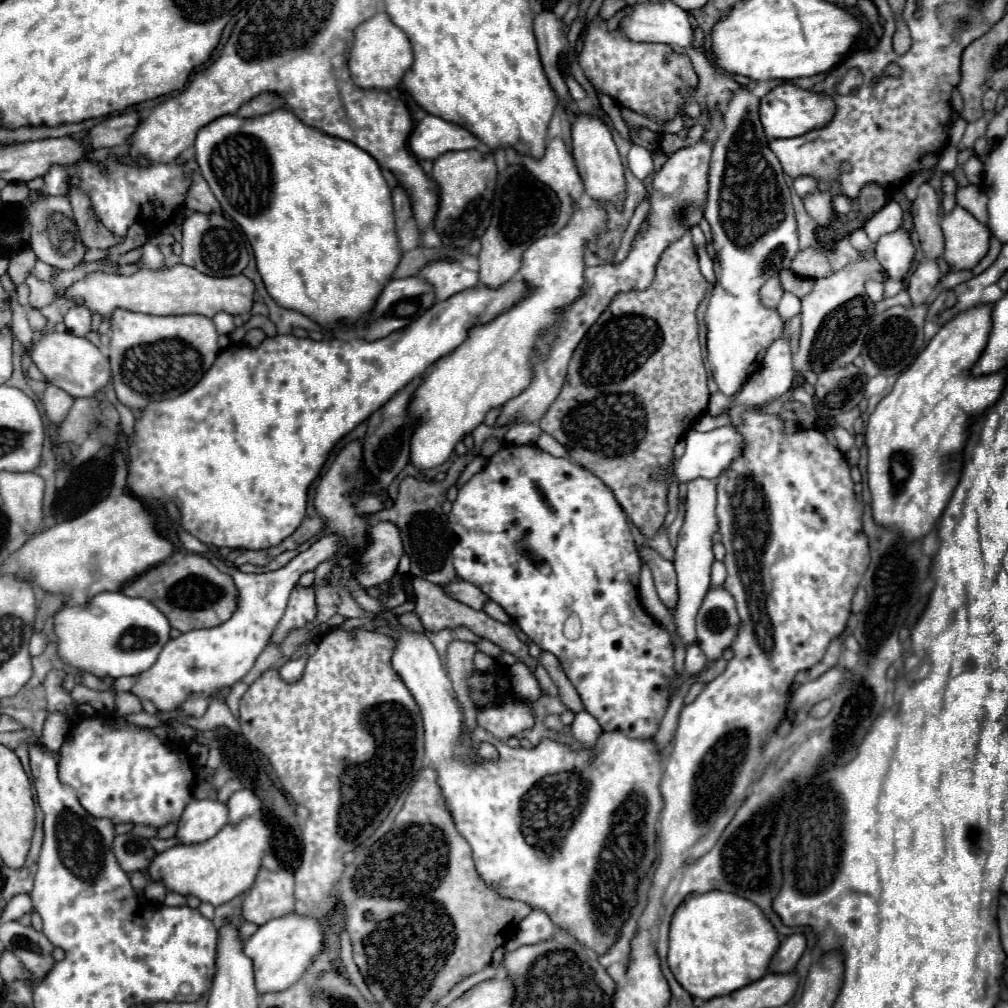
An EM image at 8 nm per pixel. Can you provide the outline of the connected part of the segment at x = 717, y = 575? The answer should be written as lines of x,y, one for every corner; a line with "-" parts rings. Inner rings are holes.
715,561
712,565
710,589
723,586
727,577
727,570
723,561

